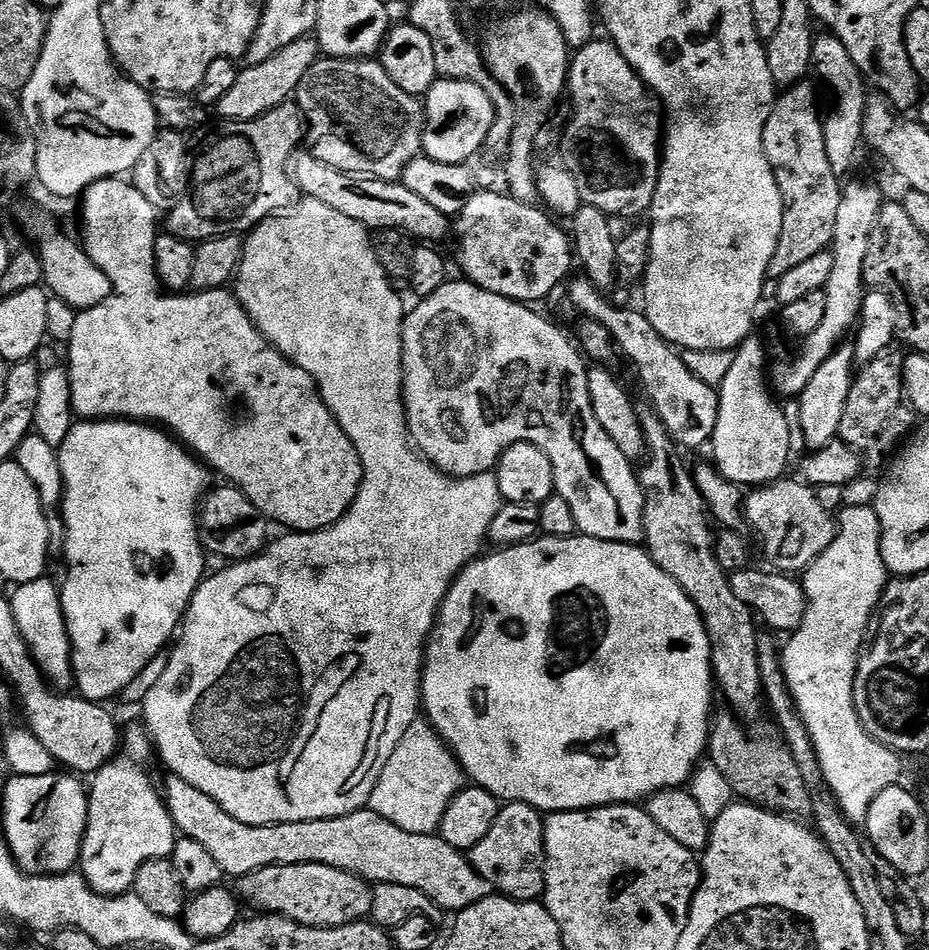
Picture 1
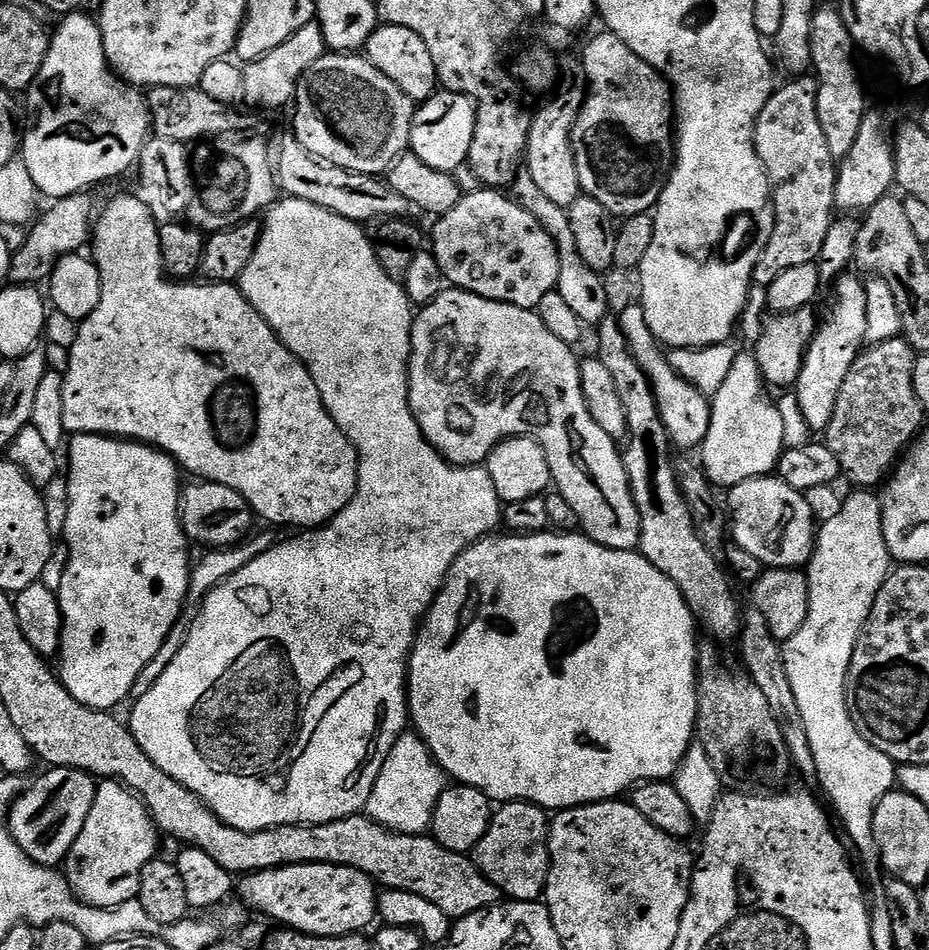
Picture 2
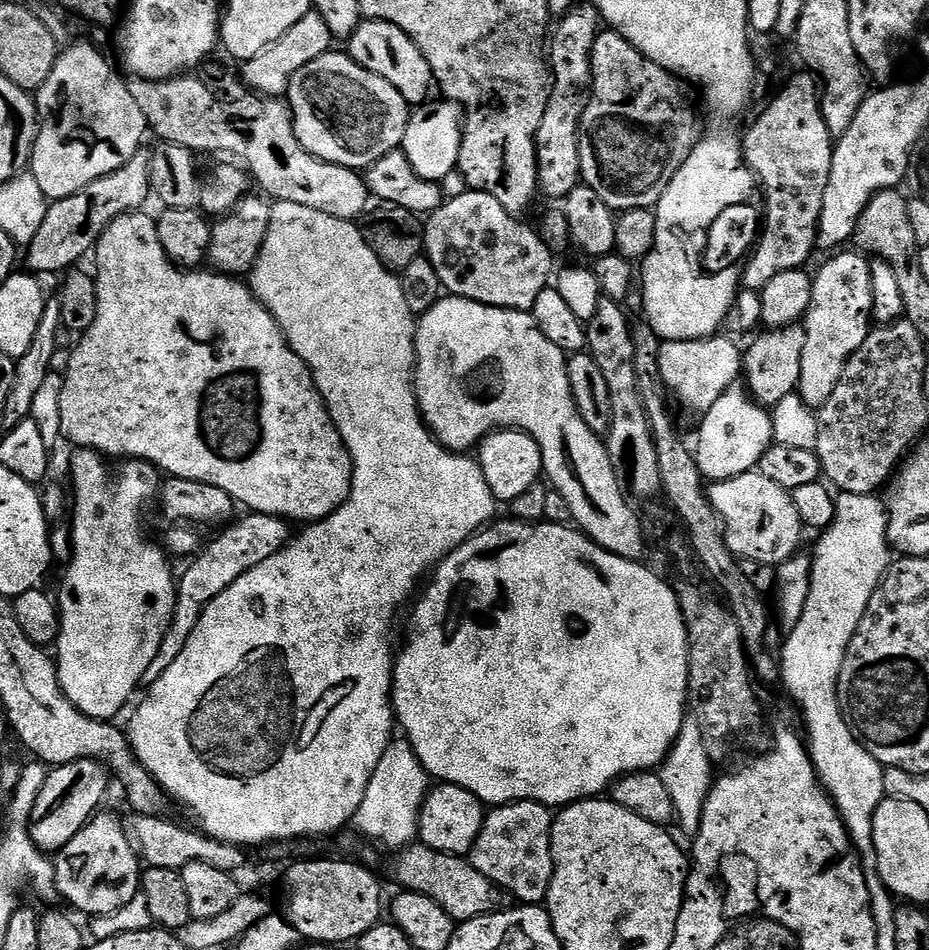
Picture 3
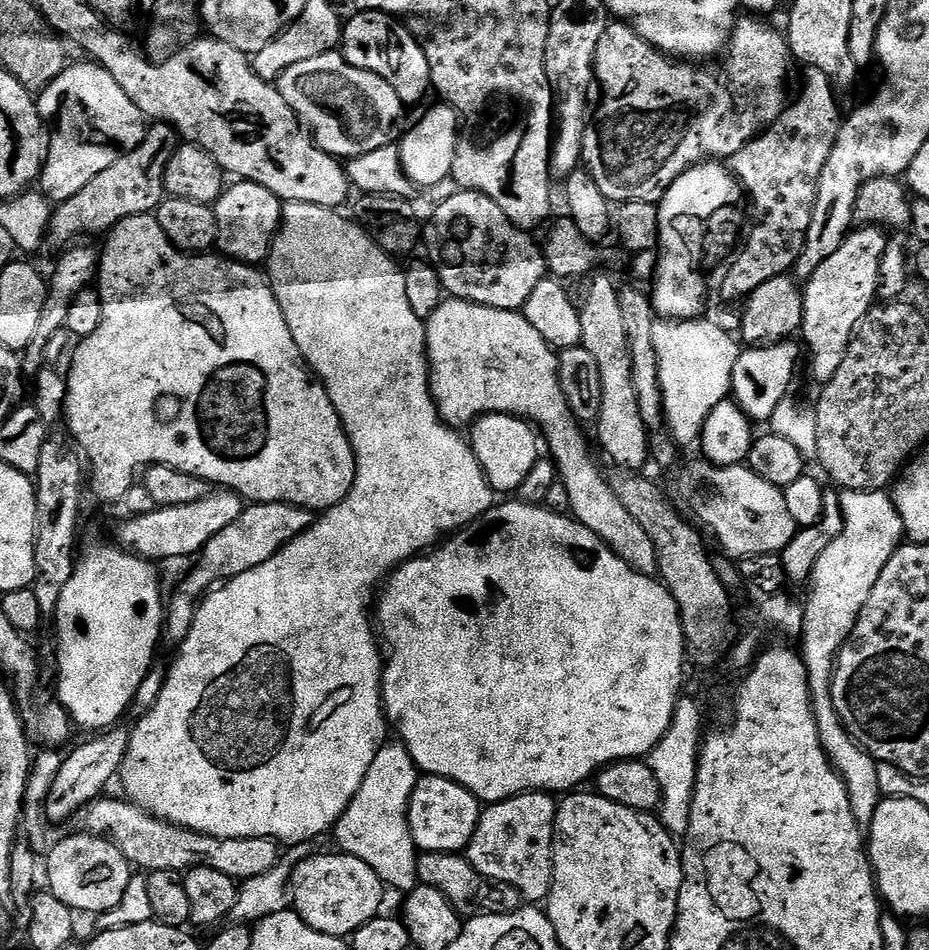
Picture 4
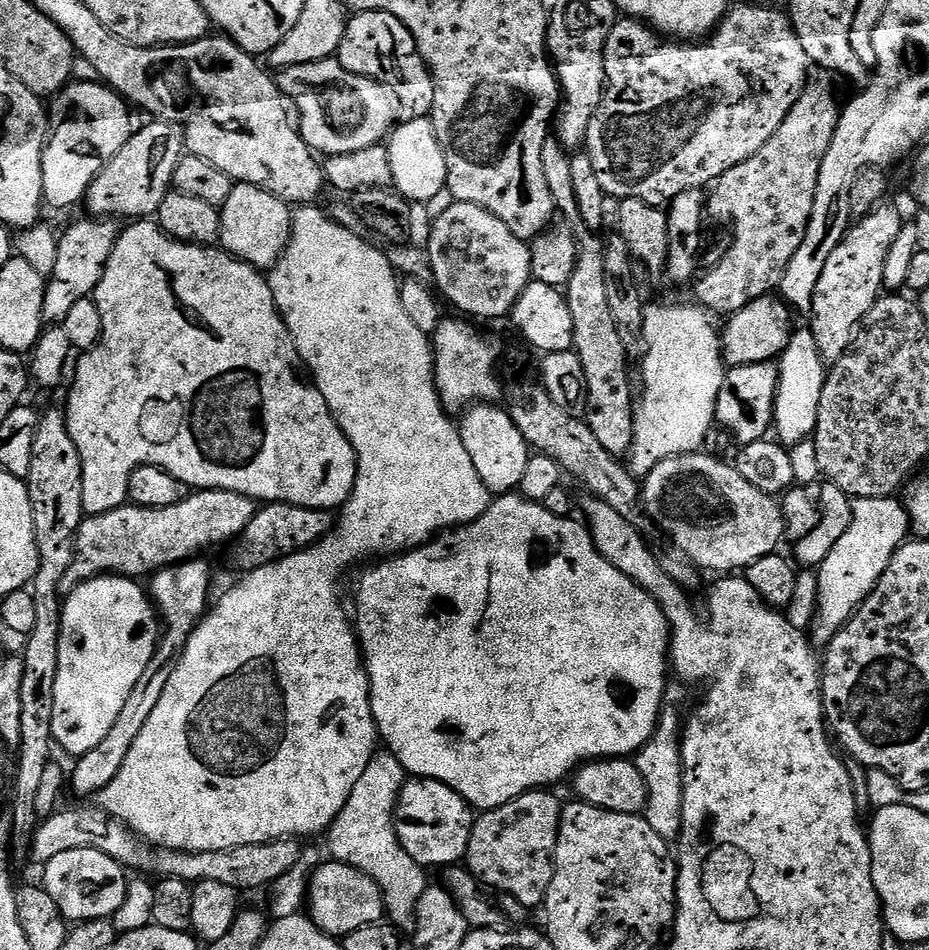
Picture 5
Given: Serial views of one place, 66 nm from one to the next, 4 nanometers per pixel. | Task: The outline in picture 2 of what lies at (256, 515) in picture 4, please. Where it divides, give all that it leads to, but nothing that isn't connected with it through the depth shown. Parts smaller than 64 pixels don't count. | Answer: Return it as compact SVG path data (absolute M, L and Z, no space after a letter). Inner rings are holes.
M256 530L240 543L205 551L205 556L200 561L195 561L192 577L188 583L188 597L184 599L184 607L180 616L176 619L176 624L170 630L170 634L166 634L166 642L162 642L162 650L158 650L158 654L154 654L154 658L150 658L150 662L146 662L146 670L142 670L142 674L138 674L138 682L134 682L132 687L133 697L139 698L142 694L146 694L153 688L154 682L158 682L158 678L162 678L162 674L166 674L166 670L170 666L170 662L174 662L178 650L182 650L182 646L186 646L186 638L190 634L192 624L196 621L196 616L200 612L200 606L205 598L219 584L226 582L226 578L238 574L238 570L242 570L242 566L254 562L254 558L258 558L262 554L266 554L266 550L270 550L273 543L274 537L270 533Z

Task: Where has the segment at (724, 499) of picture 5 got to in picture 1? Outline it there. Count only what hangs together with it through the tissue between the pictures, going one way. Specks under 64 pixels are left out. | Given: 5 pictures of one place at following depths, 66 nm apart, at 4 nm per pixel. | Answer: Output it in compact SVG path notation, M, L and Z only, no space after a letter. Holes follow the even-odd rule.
M780 480L777 484L768 484L765 488L758 489L757 492L749 491L744 501L747 527L756 531L765 554L777 564L775 567L785 574L800 574L809 568L828 549L838 527L833 513L826 506L822 506L822 502L816 497L816 488L796 480Z

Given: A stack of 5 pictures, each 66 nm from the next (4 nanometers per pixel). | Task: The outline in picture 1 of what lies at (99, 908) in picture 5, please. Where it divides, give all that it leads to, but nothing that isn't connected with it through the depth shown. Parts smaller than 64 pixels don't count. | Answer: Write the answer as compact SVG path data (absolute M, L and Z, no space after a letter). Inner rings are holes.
M136 724L123 729L122 743L116 755L110 763L95 772L88 788L88 825L80 847L78 872L83 883L103 896L125 895L135 885L138 869L151 860L169 859L178 839L168 807L164 805L161 789L152 785L152 776L148 773L148 763L151 762L152 756L154 760L152 737L149 736L147 728Z

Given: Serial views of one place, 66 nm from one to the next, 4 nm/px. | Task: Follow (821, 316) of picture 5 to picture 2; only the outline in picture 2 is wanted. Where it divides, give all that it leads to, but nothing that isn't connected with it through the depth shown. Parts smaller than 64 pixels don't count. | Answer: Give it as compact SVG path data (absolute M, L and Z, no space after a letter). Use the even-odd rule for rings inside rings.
M844 274L835 281L836 297L832 300L832 309L828 317L819 321L816 336L804 355L804 365L800 377L796 379L794 394L798 398L798 406L802 406L802 414L806 418L809 429L827 429L830 418L834 414L834 406L838 402L838 394L842 390L842 382L846 382L846 374L850 374L850 366L866 347L866 290L864 280L859 275Z

